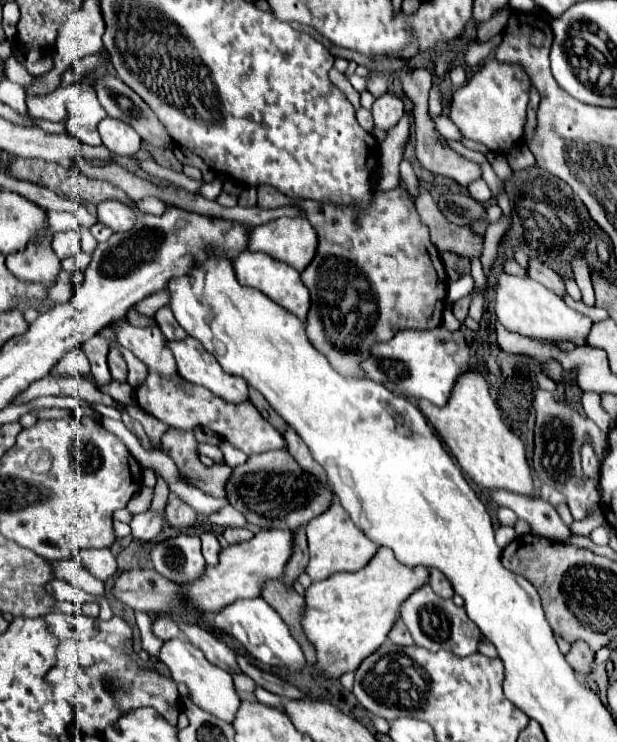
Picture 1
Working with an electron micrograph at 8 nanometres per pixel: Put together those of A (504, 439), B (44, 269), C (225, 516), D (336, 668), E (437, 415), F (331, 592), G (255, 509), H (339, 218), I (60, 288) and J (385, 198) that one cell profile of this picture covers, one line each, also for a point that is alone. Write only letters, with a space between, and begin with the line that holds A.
A E
B
C
D F
G
H J
I

